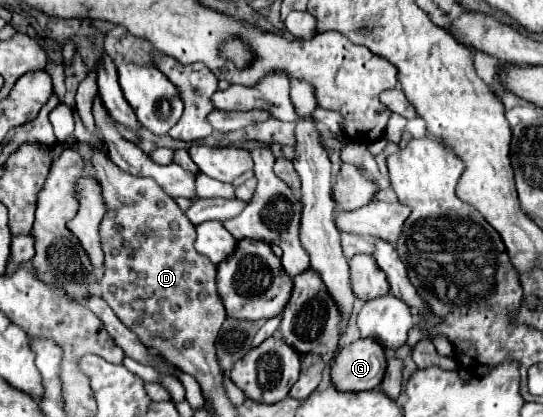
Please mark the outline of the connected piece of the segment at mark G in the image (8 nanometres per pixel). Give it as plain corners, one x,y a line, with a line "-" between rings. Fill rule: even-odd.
358,339
348,347
338,351
338,357
330,365
330,377
336,389
340,391
370,391
378,389
386,371
386,355
384,347
372,339

